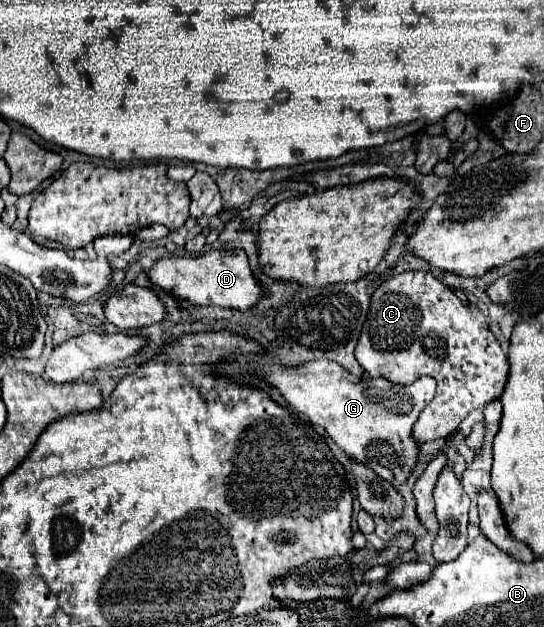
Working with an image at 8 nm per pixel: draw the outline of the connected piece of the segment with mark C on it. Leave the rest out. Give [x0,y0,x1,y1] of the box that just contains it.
[355,272,509,446]

